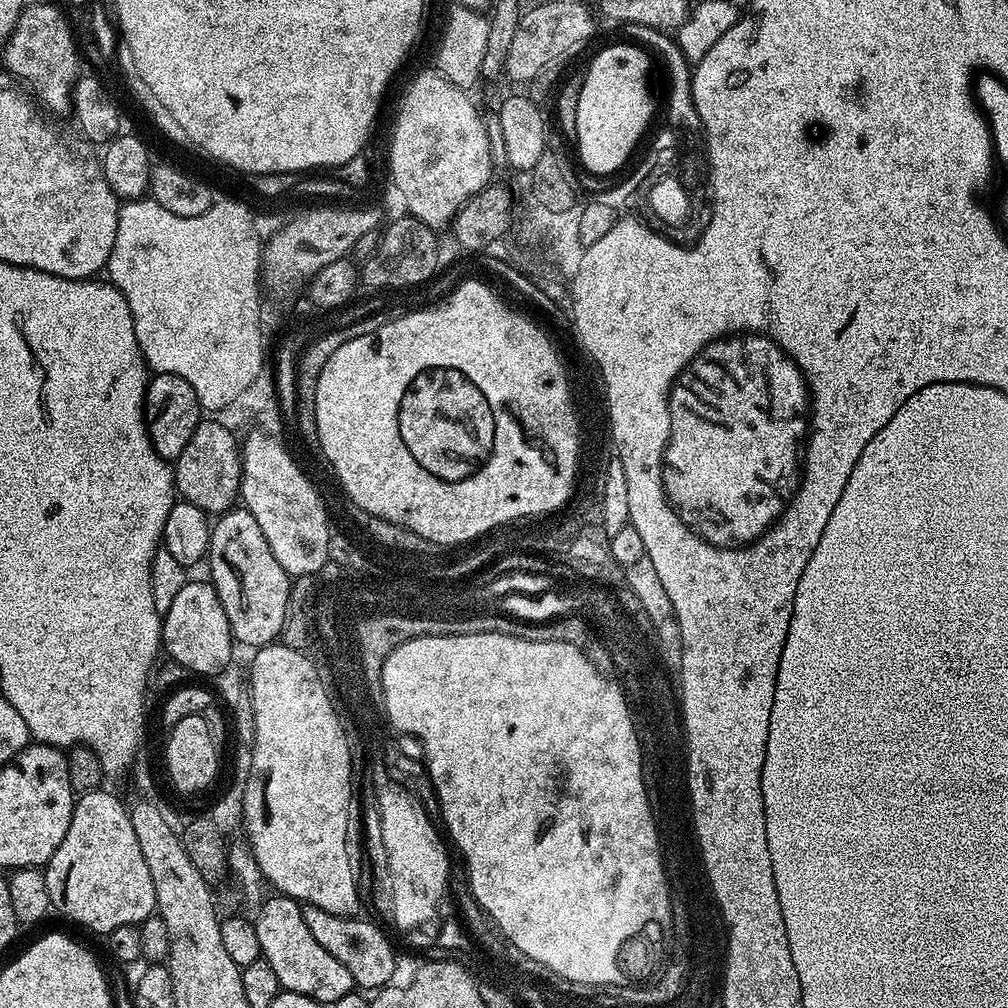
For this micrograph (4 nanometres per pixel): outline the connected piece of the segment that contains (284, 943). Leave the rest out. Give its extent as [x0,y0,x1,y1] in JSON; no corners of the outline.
[254,894,353,1006]

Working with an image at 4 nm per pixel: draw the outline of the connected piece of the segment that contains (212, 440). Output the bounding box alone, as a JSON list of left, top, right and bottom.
[174,418,242,512]

